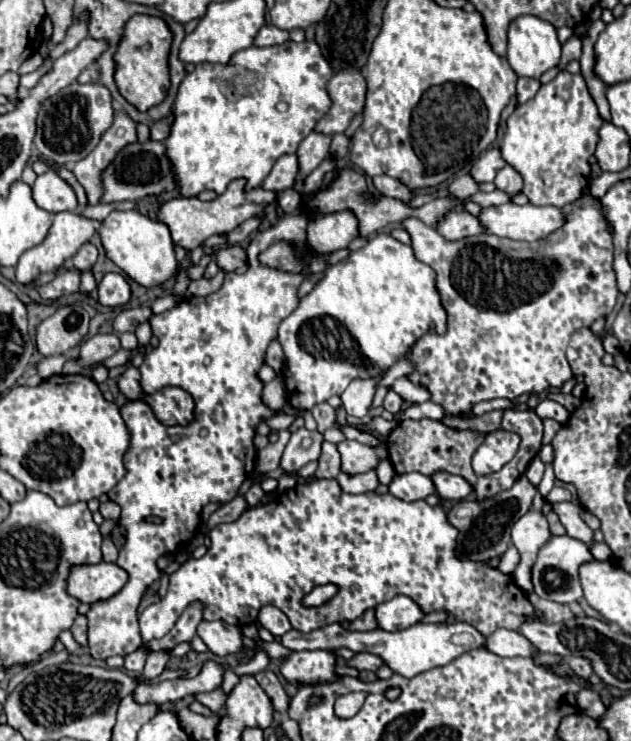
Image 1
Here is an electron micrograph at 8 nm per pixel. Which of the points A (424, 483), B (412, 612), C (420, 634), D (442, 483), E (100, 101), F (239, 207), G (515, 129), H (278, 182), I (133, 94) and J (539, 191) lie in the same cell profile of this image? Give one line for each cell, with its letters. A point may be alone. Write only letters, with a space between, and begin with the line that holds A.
A
B
C
D
E
F
G J
H
I

